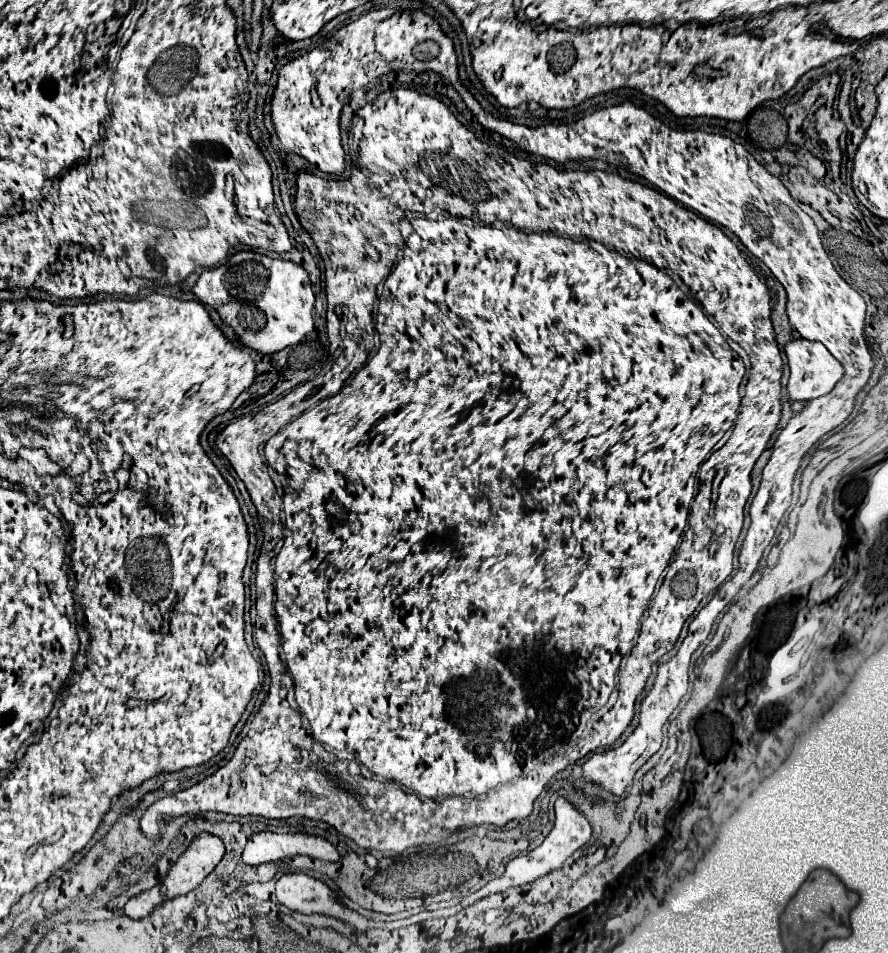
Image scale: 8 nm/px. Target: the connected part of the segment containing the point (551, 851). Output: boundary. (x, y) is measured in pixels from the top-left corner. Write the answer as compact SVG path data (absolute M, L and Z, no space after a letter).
M560 796L560 798L556 800L556 804L554 804L554 810L556 810L556 824L554 824L552 832L546 836L546 840L544 840L538 848L534 848L534 850L532 850L530 854L526 854L526 856L518 856L518 858L510 860L502 878L492 880L492 882L488 882L486 886L482 886L478 892L468 894L468 896L466 896L460 904L456 904L454 908L442 910L442 914L444 914L444 916L456 914L458 910L470 906L472 902L476 902L476 900L480 900L480 898L484 898L484 896L488 896L488 894L492 894L492 892L502 892L502 890L506 890L506 888L510 888L510 886L520 886L520 884L532 882L532 880L536 880L536 878L540 878L540 876L544 876L544 874L548 874L548 872L552 872L552 870L558 870L570 854L574 854L578 848L582 848L582 846L592 838L592 824L590 824L588 816L586 816L584 812L580 812L570 800L566 800L564 796Z

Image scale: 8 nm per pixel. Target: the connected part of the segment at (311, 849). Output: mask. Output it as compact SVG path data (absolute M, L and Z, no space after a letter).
M256 832L246 842L246 848L242 852L242 862L250 866L258 866L264 862L292 858L298 854L306 854L328 862L340 860L334 844L322 836L314 836L306 832L296 832L296 834Z

